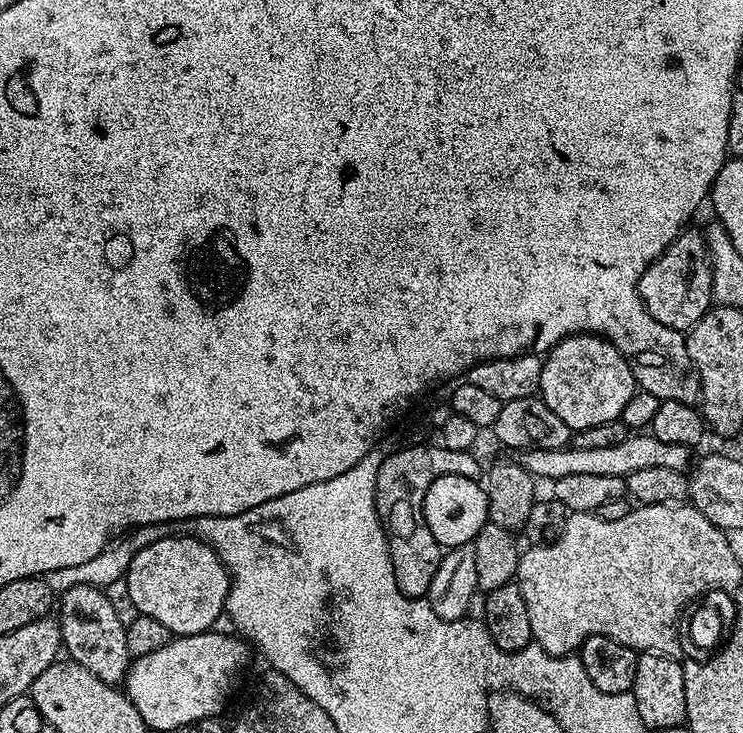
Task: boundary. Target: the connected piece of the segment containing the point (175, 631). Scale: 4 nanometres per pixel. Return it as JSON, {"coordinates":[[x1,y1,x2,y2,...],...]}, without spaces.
{"coordinates":[[173,534,158,542,150,542,150,546,134,554,126,579,130,586,130,598,134,601,137,613,162,622,162,626,166,626,166,630,170,630,173,637,197,636,207,632,215,625,212,623,219,616,225,615,230,583,228,567,220,561,216,551,197,536]]}

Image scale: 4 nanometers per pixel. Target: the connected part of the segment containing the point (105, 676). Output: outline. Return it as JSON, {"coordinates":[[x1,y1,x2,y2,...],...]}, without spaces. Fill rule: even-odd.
{"coordinates":[[71,587,61,593,58,621,62,643,69,659,86,667,96,678,116,686,127,679,132,657,126,645,126,625,118,619,107,593,94,587],[61,600,61,602,60,602]]}

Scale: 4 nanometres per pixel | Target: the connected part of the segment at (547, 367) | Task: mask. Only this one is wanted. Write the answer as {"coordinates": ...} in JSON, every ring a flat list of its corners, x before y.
{"coordinates":[[567,336,546,353,543,361,538,395,576,432,621,419,626,404,638,392,627,358,603,336]]}

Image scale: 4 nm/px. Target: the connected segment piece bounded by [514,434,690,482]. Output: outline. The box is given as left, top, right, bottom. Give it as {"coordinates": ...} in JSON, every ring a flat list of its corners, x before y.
{"coordinates":[[629,434,625,440,615,446,594,450,582,450,575,446,558,450,526,450,516,452,514,460,515,463,521,464,532,477,551,482,558,478,567,478,570,474,607,474,626,478,634,474,634,470,646,470,649,466,662,466,666,470,684,472,689,467,688,456,690,456,690,449,686,446,658,442,658,438,650,434]]}

